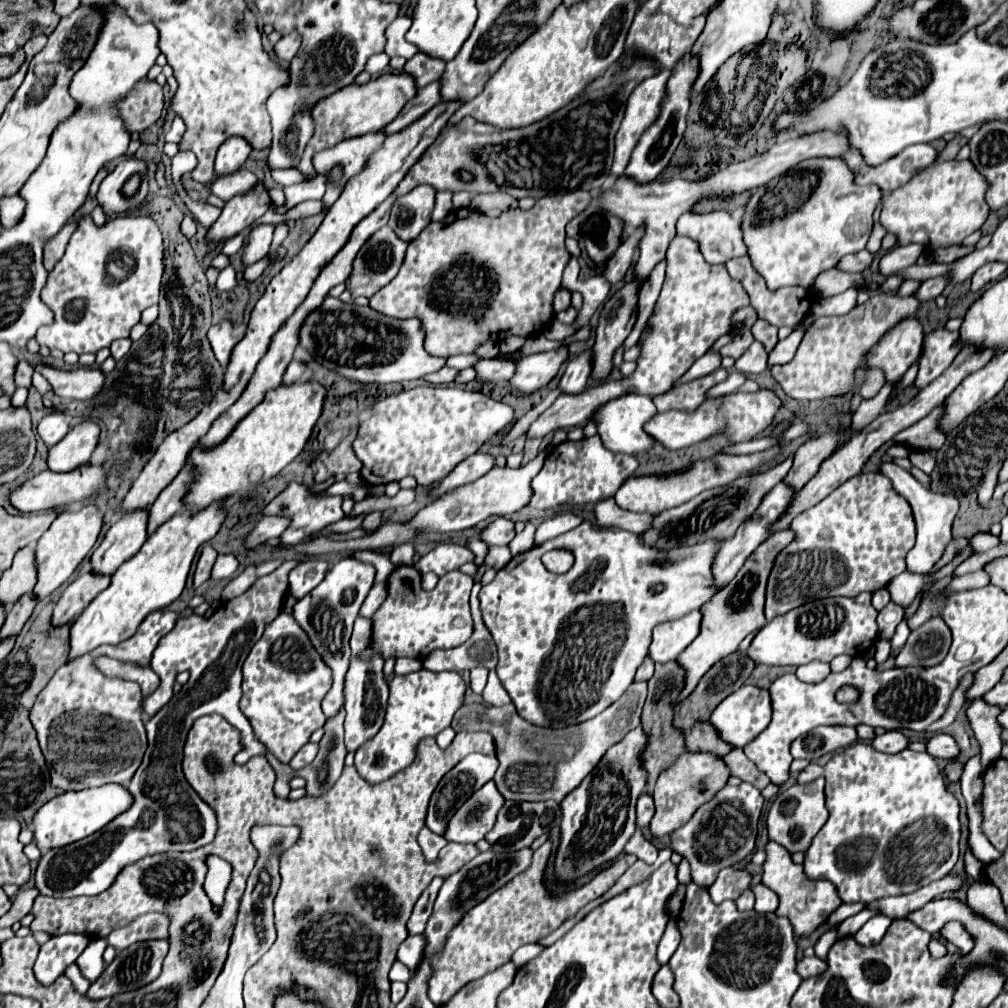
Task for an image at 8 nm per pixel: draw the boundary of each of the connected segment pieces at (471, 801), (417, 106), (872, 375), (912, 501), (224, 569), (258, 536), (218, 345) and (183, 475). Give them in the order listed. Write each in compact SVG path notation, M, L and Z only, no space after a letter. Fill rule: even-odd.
M494 784L482 786L464 802L464 806L460 806L460 810L456 810L458 814L448 824L448 834L444 834L444 838L460 844L476 844L492 830L502 804L504 798Z
M436 80L436 82L432 82L432 84L428 84L428 86L424 86L424 88L420 88L418 90L418 94L416 94L416 98L412 100L412 102L408 102L408 106L404 106L404 110L394 118L394 122L390 122L384 130L388 132L388 134L394 134L394 132L400 132L400 130L404 130L410 122L414 122L414 120L418 120L422 114L426 114L432 106L436 106L438 102L440 102L440 86L442 86L442 82L440 80Z
M866 370L866 384L862 386L862 396L870 398L884 386L884 374L880 370Z
M884 462L880 472L884 476L890 478L894 490L898 494L902 494L908 504L912 506L912 512L914 512L914 520L916 520L916 544L914 548L908 552L906 556L906 564L908 564L908 572L918 572L918 574L926 574L930 572L938 562L940 558L944 556L946 552L946 546L950 544L952 540L952 522L958 514L958 500L954 496L946 496L946 494L938 494L938 492L932 492L930 488L922 486L908 470L896 466L894 462Z
M226 554L226 556L218 556L214 568L212 568L212 580L218 582L218 580L224 580L224 578L232 578L238 570L240 562L236 556L232 554Z
M264 516L256 528L248 534L246 538L246 548L256 548L258 544L266 542L266 540L272 540L272 538L280 538L280 534L288 528L290 524L290 516Z
M222 320L220 324L214 324L208 330L208 340L212 344L212 350L214 350L216 360L222 366L228 364L234 346L240 342L240 338L234 334L234 324L230 320Z
M186 464L186 468L182 468L180 474L160 492L158 500L148 510L148 536L152 532L156 532L158 526L162 526L174 514L178 514L180 510L184 510L182 496L184 496L184 490L186 490L186 486L188 486L188 482L192 478L194 478L192 468L190 468L190 464Z

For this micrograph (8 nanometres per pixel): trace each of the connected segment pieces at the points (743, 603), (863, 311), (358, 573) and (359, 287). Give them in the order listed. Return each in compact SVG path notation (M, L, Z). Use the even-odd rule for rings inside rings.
M784 530L784 532L776 532L772 534L768 540L764 540L744 562L744 566L740 568L740 572L734 576L734 580L730 584L726 584L722 590L718 590L702 608L702 624L700 624L700 634L694 638L694 642L678 656L678 664L684 670L684 688L678 694L678 698L674 700L674 704L682 702L684 698L688 698L688 694L696 688L696 682L722 658L726 658L728 654L732 654L734 650L738 650L740 642L760 630L766 624L764 618L764 592L766 592L766 580L768 574L772 570L772 562L776 558L776 554L788 544L792 542L794 534L792 530Z
M876 294L848 314L816 318L804 334L804 340L794 360L782 366L774 366L772 374L780 380L784 392L790 398L798 400L818 400L826 396L854 392L854 370L860 364L862 356L868 352L868 348L872 348L898 322L908 316L916 316L918 312L920 302L914 296L898 298L892 294Z
M346 556L326 572L326 578L310 594L306 594L302 600L296 602L294 612L292 612L296 622L302 626L302 630L310 636L312 646L316 648L316 652L324 658L326 666L332 670L332 688L328 690L328 694L322 700L322 710L328 718L332 714L336 714L336 710L344 702L344 694L342 694L344 676L348 672L348 664L350 664L350 656L352 656L350 636L352 636L352 628L354 628L354 620L358 616L358 610L360 610L368 590L374 584L374 574L376 574L374 566ZM336 618L344 626L340 640L336 638Z
M388 226L376 230L376 234L372 234L366 244L358 250L356 258L354 258L354 264L352 264L352 272L346 280L346 290L352 294L352 298L358 298L358 296L374 296L380 288L384 288L400 270L402 262L404 262L404 254L406 254L406 242L400 240L396 236L396 232Z

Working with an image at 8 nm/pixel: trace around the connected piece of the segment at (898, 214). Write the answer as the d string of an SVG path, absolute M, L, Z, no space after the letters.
M946 160L932 164L918 172L908 184L882 198L880 224L886 232L898 238L900 246L916 242L934 252L938 248L962 244L966 236L980 230L990 214L984 200L986 190L988 180L976 170L972 160Z

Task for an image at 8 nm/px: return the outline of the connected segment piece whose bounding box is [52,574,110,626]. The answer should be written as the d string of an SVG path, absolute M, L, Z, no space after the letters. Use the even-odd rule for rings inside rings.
M82 574L72 580L54 606L52 626L64 626L74 620L108 586L108 582L110 578L96 574Z

